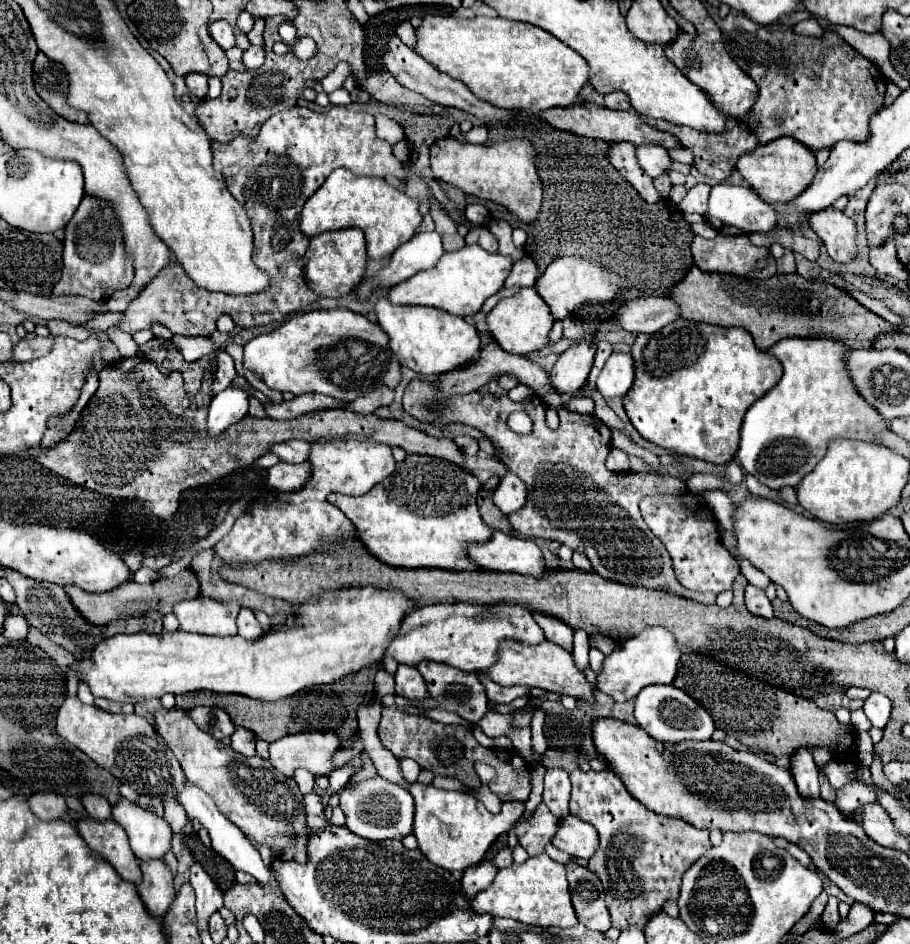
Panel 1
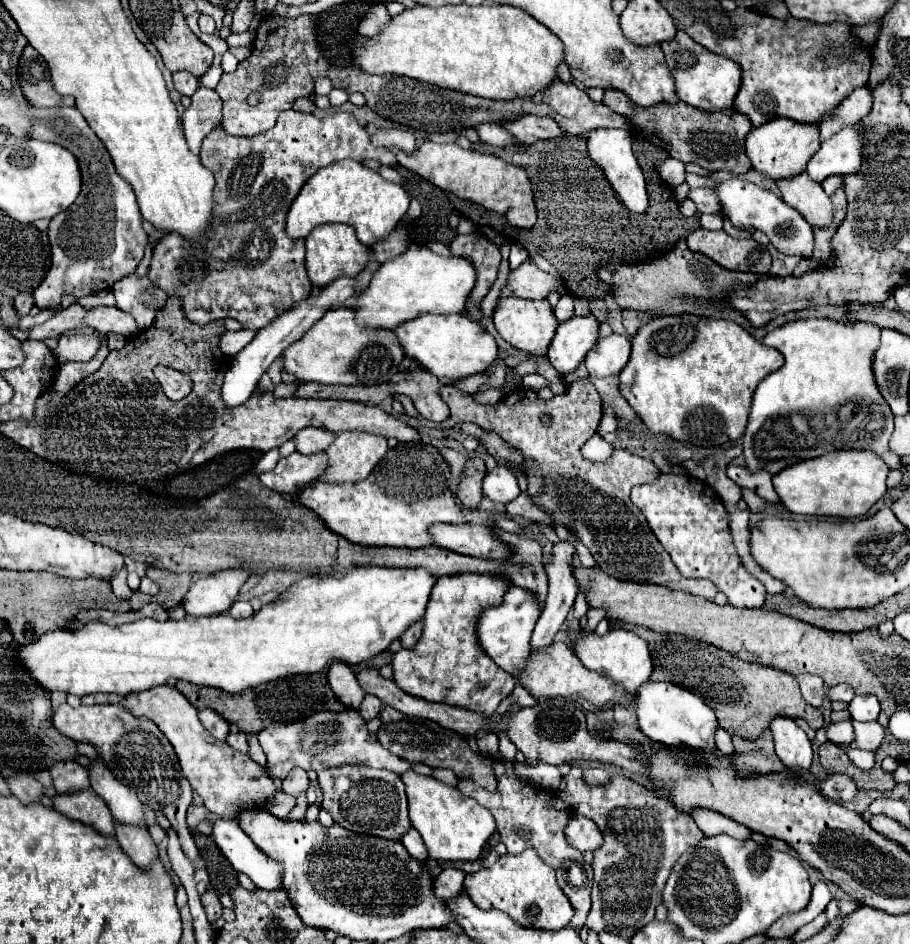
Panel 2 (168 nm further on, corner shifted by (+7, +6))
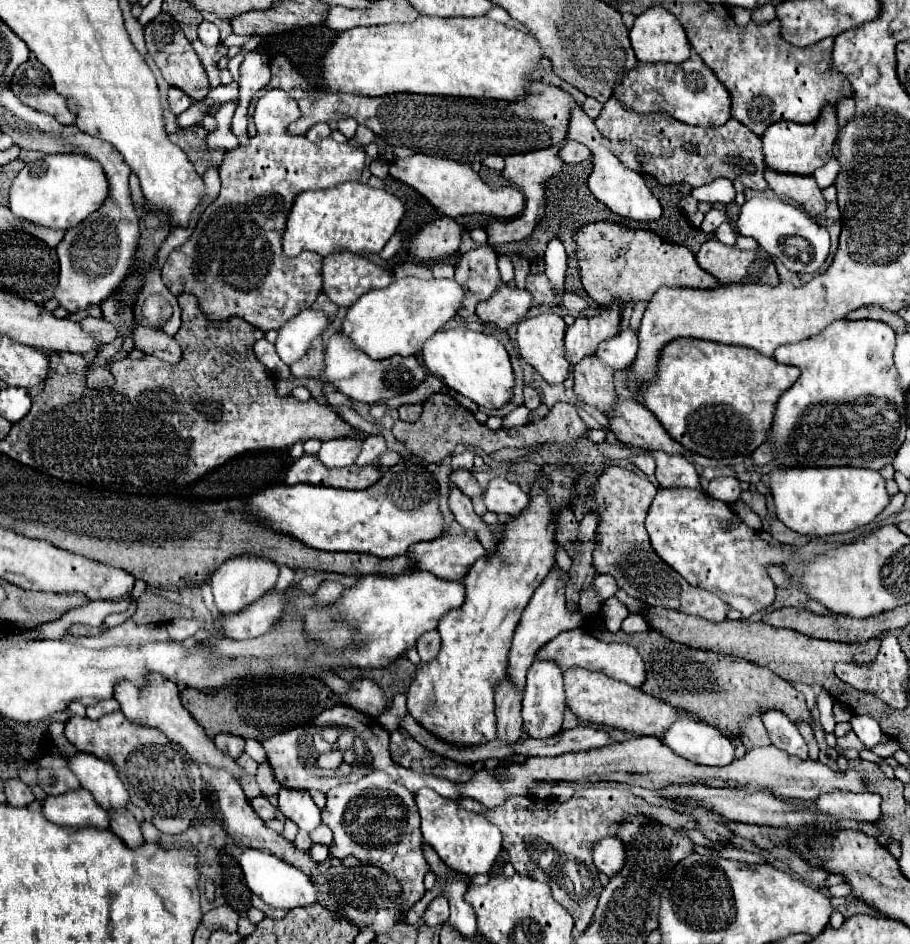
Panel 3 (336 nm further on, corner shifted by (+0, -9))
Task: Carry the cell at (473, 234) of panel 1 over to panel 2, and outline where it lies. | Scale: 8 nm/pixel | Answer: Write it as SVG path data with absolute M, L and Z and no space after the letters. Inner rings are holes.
M471 232L465 236L457 236L451 242L451 254L459 254L459 256L467 254L473 260L479 278L469 298L475 302L483 300L497 278L497 268L501 262L499 248L493 242L489 242L483 234Z

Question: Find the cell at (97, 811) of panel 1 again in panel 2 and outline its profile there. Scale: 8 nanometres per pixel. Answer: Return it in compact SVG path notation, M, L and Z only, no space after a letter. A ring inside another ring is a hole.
M77 762L53 764L53 768L49 772L53 776L53 782L55 782L55 788L59 794L71 794L71 792L91 788L87 770Z

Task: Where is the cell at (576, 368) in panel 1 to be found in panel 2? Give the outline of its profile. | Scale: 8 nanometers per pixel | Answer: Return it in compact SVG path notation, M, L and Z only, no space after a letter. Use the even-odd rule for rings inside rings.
M575 316L557 326L557 332L549 344L547 358L559 374L573 372L597 342L597 318Z

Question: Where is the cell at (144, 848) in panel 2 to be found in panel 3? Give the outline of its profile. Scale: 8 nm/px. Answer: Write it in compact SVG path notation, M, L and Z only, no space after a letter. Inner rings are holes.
M120 809L120 811L110 811L108 815L110 815L110 831L116 833L118 837L122 837L122 841L128 847L138 847L140 843L144 843L140 825L130 811Z

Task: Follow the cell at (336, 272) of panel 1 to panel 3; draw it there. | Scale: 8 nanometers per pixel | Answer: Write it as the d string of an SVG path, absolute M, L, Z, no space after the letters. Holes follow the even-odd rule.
M350 251L328 255L322 277L324 293L340 307L350 307L362 293L388 287L394 281L388 269Z

